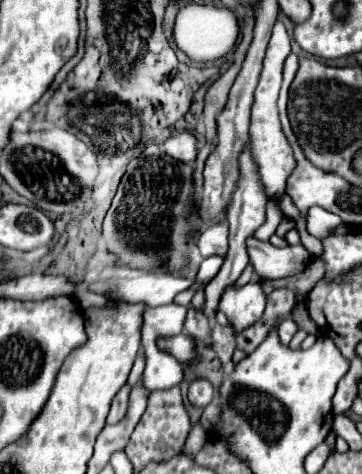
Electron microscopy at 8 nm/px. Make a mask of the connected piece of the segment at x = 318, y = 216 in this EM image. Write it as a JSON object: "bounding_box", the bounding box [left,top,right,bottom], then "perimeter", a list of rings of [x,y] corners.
{"bounding_box":[306,207,342,239],"perimeter":[[[312,207],[306,215],[306,223],[308,223],[308,233],[322,239],[328,235],[328,231],[336,225],[342,223],[340,217],[336,217],[334,213],[322,209],[322,207]]]}

